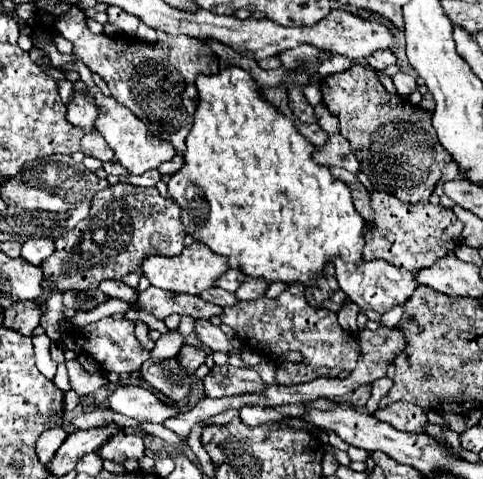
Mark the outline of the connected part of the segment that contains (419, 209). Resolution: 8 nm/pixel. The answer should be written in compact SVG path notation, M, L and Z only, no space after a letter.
M385 191L371 193L371 205L375 209L375 229L365 233L365 249L363 259L385 259L391 265L405 269L405 271L417 271L421 267L433 265L439 257L447 255L459 245L463 223L457 219L457 215L443 207L433 203L403 203L395 195Z

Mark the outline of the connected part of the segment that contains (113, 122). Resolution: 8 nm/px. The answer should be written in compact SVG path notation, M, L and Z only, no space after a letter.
M99 87L85 89L83 95L91 95L95 99L99 111L103 113L103 123L95 123L95 129L103 135L103 139L115 151L115 161L119 161L125 169L129 169L131 175L143 175L149 169L157 169L161 163L171 161L177 155L175 147L171 147L169 141L163 141L163 139L155 137L147 129L147 125L139 117L135 117L135 113L131 113L127 107L117 103L115 97L103 95L103 91Z

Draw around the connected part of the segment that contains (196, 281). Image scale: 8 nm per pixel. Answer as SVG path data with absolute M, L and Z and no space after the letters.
M201 241L191 243L189 247L185 247L181 255L175 255L175 257L153 255L153 257L147 257L143 261L143 275L149 277L149 283L153 287L175 291L175 293L179 293L179 291L181 293L191 293L191 295L199 295L201 291L207 291L207 289L215 287L215 281L227 269L229 269L227 257L219 257L217 253L211 253L211 249L207 249Z

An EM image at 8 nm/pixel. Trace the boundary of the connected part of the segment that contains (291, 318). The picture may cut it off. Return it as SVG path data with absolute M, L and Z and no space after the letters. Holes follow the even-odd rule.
M289 285L279 297L261 297L255 301L239 301L235 307L225 307L221 321L235 329L243 347L261 353L275 363L277 385L299 385L317 377L337 377L343 369L355 369L359 361L359 343L355 335L345 331L337 315L323 307L311 307L305 299L303 285ZM299 351L303 361L291 363L283 355Z

